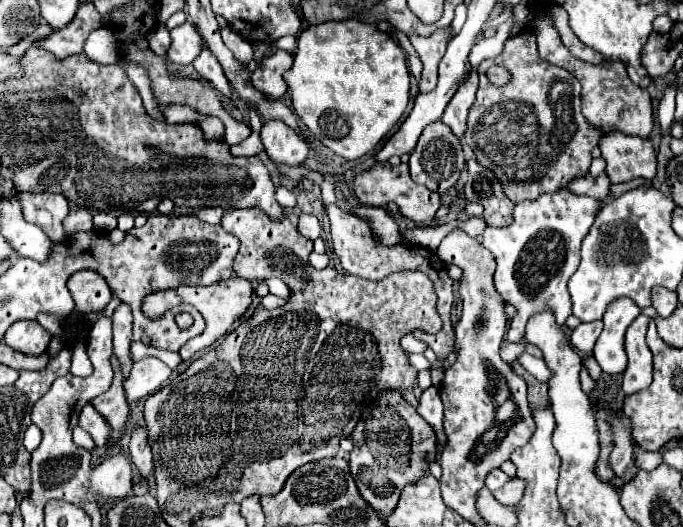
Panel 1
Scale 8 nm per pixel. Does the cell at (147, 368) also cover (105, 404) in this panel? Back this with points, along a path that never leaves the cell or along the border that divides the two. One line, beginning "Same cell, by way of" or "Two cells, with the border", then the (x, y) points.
Two cells, with the border (124, 377), (123, 388), (126, 394), (127, 402), (130, 404)

